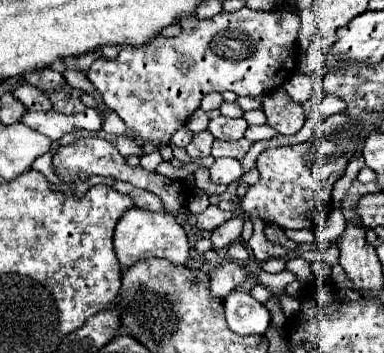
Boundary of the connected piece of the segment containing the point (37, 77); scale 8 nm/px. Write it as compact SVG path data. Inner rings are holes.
M47 67L47 69L43 69L43 71L29 71L29 75L25 77L25 81L27 81L29 85L41 89L41 91L47 91L47 89L51 89L51 87L63 85L65 79L63 79L63 75L61 75L57 69Z

